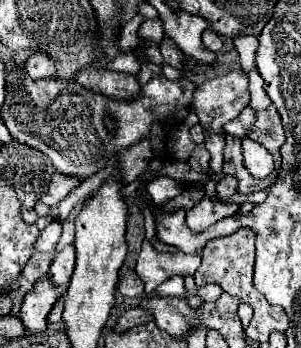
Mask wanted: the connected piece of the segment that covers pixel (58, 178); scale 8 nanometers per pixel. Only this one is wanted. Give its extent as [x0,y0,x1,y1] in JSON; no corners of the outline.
[38,172,80,206]

